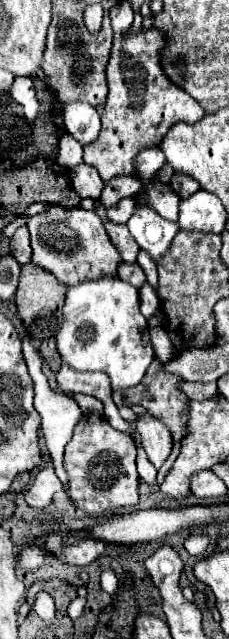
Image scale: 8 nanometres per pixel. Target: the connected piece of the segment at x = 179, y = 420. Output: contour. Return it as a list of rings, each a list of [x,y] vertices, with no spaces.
[[[154,359],[154,363],[148,367],[148,371],[146,371],[146,375],[144,375],[144,379],[142,379],[142,383],[138,385],[138,387],[134,387],[134,389],[128,389],[124,395],[128,397],[128,401],[130,401],[130,405],[140,405],[140,407],[144,407],[148,413],[152,413],[156,419],[160,419],[160,421],[164,421],[164,425],[172,431],[172,437],[174,437],[174,449],[172,449],[172,453],[170,453],[170,457],[166,459],[166,463],[158,469],[158,485],[162,485],[164,483],[164,477],[166,477],[166,473],[170,471],[170,467],[174,465],[174,461],[176,461],[176,457],[178,457],[178,453],[180,453],[180,439],[186,435],[186,431],[184,431],[184,427],[186,427],[186,403],[188,403],[188,397],[176,387],[178,385],[178,381],[180,381],[180,377],[176,377],[176,375],[170,375],[170,373],[164,373],[162,371],[162,361],[158,361],[158,359]]]

